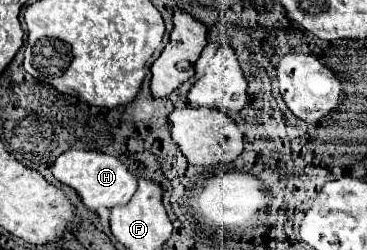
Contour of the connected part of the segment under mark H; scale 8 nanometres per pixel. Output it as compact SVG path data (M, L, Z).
M71 148L55 160L55 164L51 166L51 172L59 182L75 188L79 192L83 204L89 210L123 206L133 198L133 194L137 190L137 176L133 172L129 172L129 168L117 156L95 152L95 150Z

